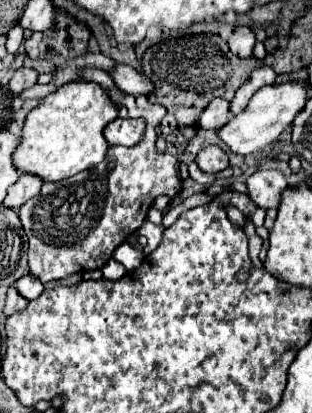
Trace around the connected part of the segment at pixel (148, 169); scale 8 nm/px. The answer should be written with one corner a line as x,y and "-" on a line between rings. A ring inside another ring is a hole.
108,90
112,101
128,108
130,118
144,118
144,138
134,148
110,148
104,162
60,182
44,182
38,196
20,208
20,220
28,236
30,274
42,282
60,280
74,272
98,270
114,250
136,232
156,200
156,196
178,196
182,180
178,160
172,154
156,152
156,124
166,110
152,104
148,96
124,96
120,90
-
78,264
80,268
74,268

